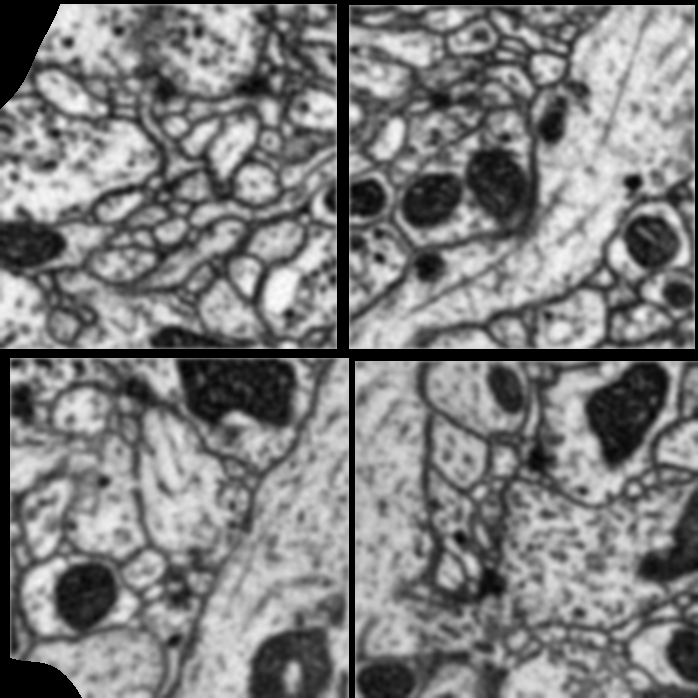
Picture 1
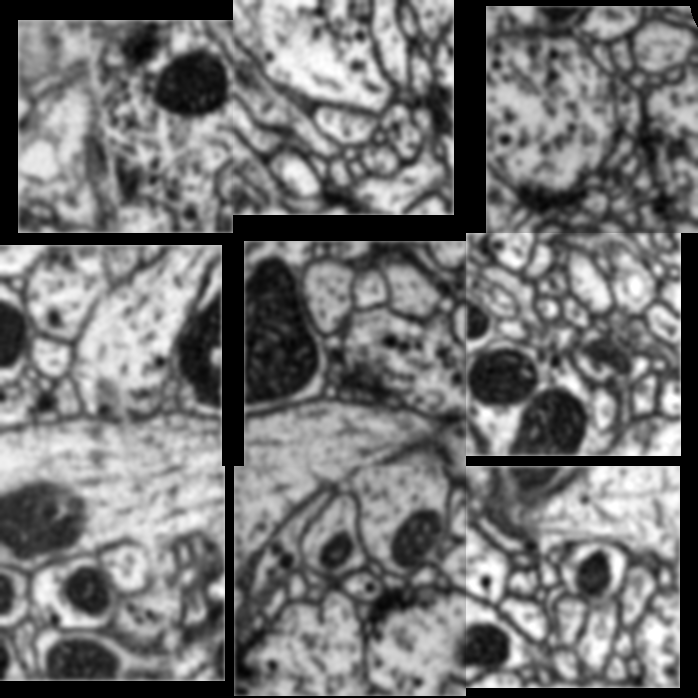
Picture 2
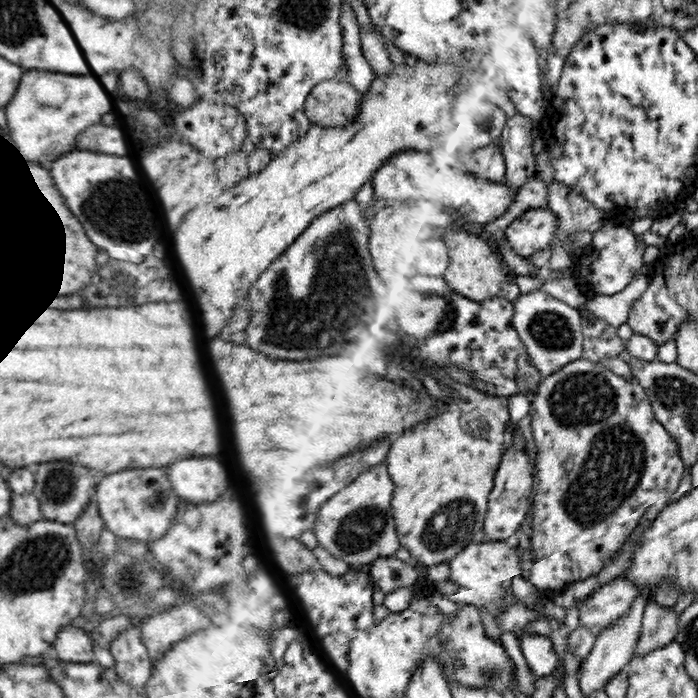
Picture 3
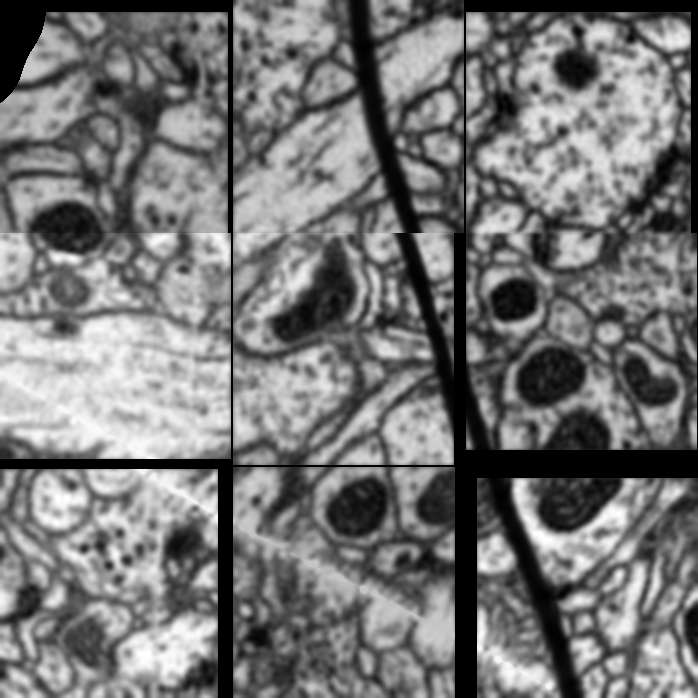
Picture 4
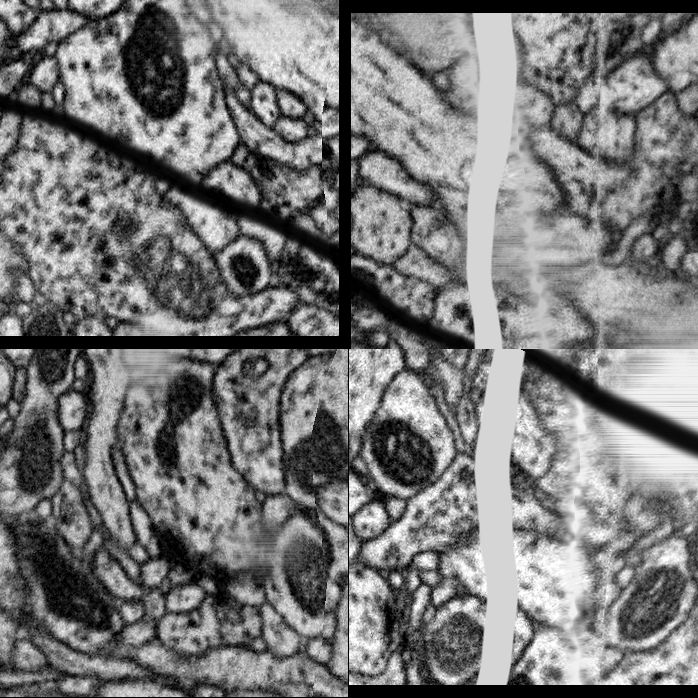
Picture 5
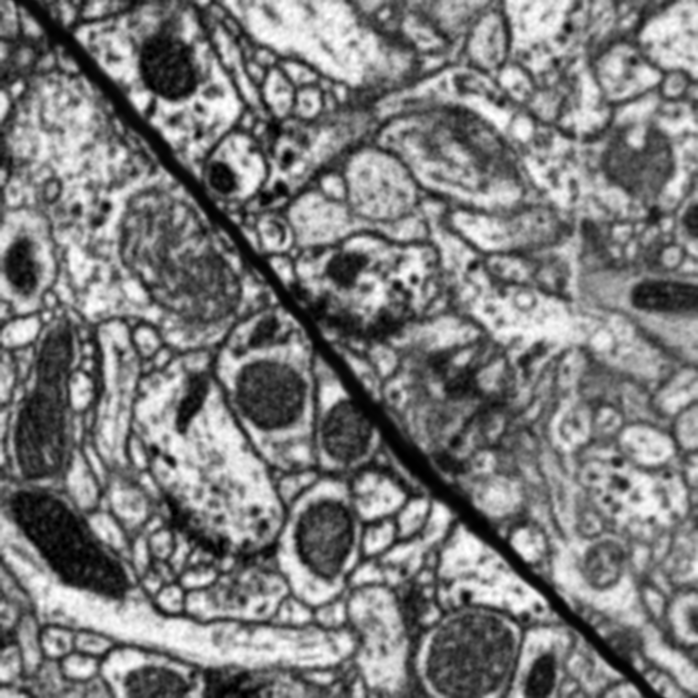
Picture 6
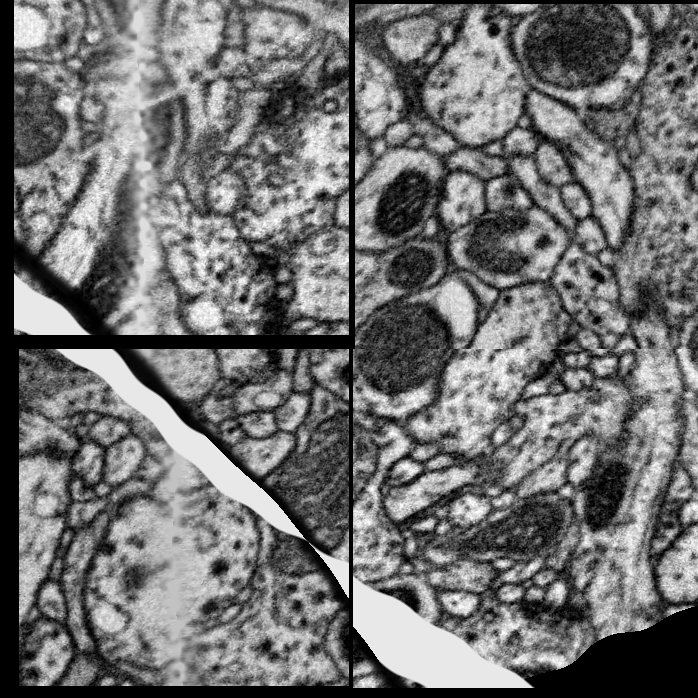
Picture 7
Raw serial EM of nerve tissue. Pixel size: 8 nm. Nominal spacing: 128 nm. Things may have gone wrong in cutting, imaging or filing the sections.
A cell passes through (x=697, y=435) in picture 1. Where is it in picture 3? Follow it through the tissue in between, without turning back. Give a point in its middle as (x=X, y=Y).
(x=428, y=692)

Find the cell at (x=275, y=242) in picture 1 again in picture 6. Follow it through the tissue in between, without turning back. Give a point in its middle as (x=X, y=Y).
(x=318, y=223)

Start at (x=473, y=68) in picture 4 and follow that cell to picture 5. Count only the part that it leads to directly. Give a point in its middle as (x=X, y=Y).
(x=264, y=104)

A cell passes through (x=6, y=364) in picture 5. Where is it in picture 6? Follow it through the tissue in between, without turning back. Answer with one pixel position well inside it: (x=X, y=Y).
(x=3, y=377)

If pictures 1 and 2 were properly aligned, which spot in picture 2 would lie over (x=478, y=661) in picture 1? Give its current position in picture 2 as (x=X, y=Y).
(x=165, y=659)

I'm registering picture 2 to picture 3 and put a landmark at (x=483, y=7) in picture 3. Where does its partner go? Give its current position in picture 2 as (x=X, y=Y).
(x=332, y=19)

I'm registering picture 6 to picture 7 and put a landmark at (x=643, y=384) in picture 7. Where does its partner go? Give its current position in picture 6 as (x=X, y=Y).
(x=129, y=601)

